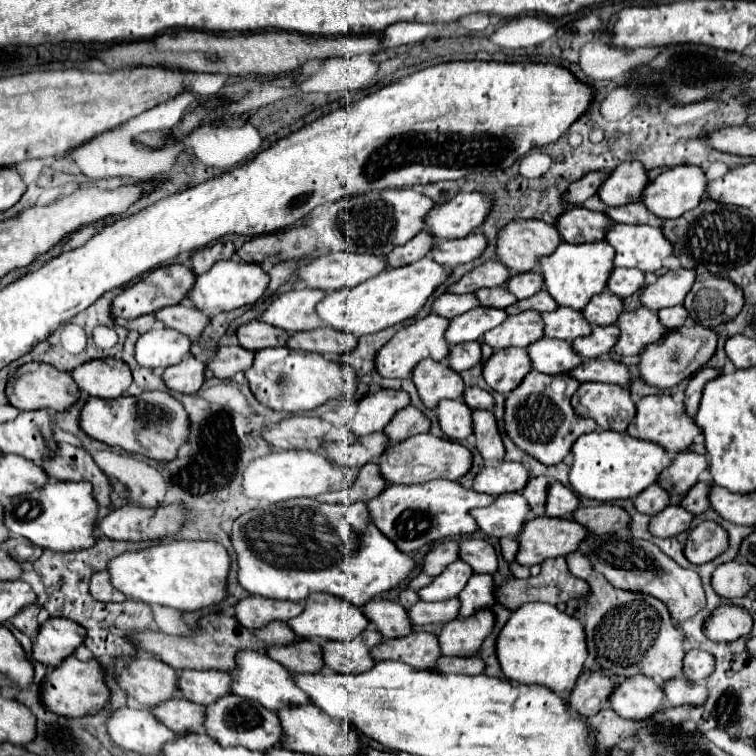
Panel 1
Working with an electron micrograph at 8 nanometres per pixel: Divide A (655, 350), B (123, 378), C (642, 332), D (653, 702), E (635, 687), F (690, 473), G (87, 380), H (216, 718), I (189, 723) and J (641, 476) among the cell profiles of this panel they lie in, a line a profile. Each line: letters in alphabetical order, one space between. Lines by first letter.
A
B G
C
D E
F
H
I
J

